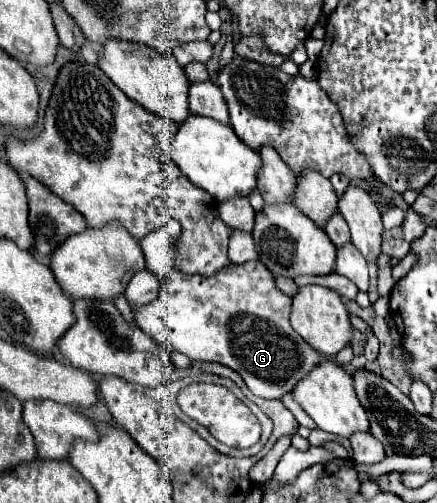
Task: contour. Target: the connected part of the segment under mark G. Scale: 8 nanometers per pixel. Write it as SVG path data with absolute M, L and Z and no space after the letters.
M251 260L233 268L225 268L215 276L169 272L159 288L157 298L141 308L135 308L137 326L147 332L159 346L173 348L185 354L193 362L219 362L245 380L247 388L261 398L281 400L293 392L295 384L303 380L323 360L321 352L315 352L289 324L291 298L275 286L275 276L263 266L261 260Z

